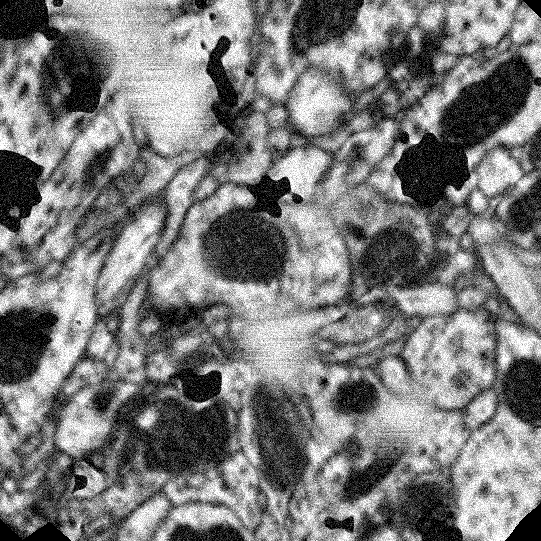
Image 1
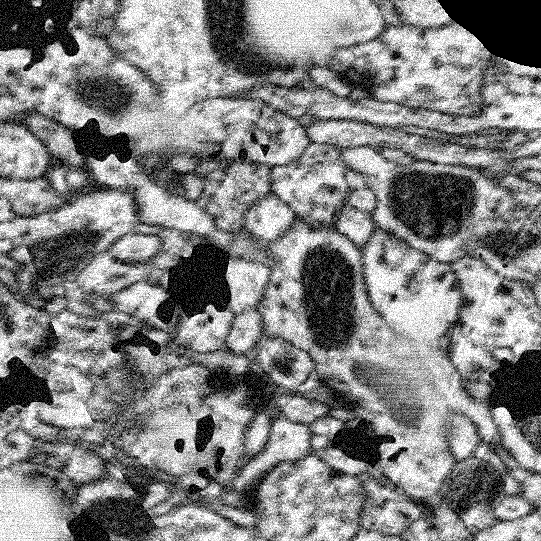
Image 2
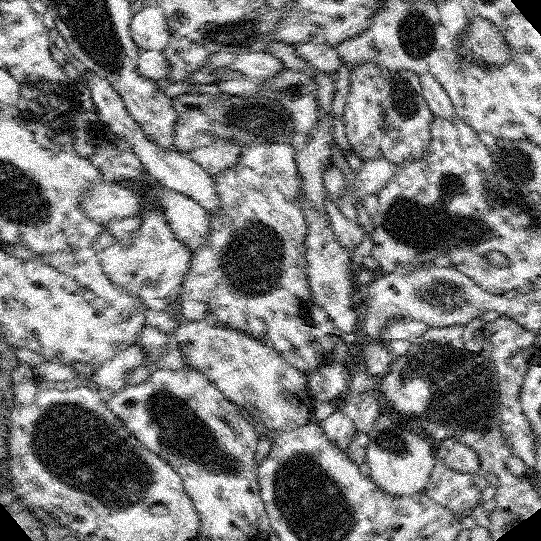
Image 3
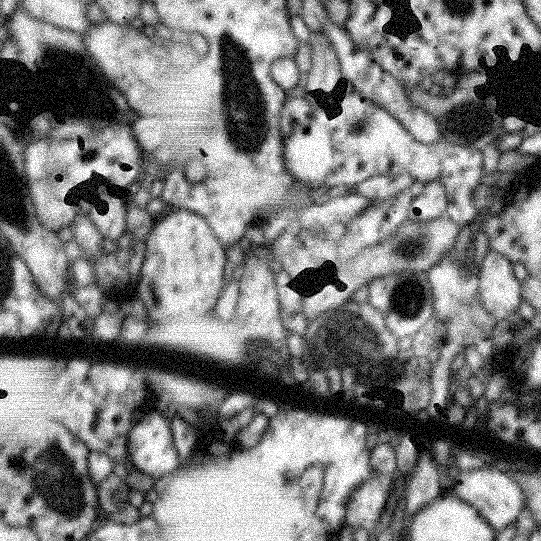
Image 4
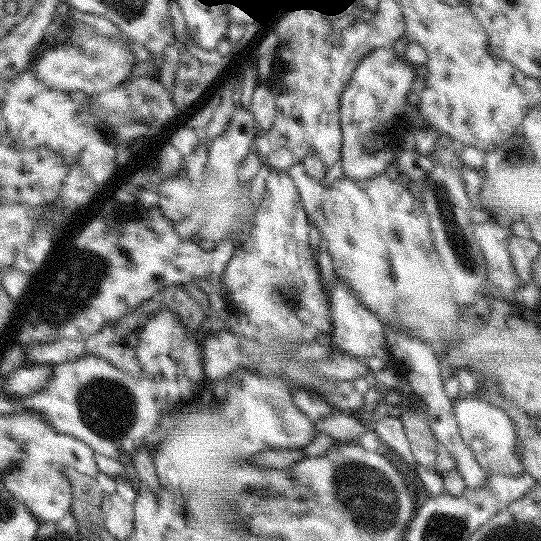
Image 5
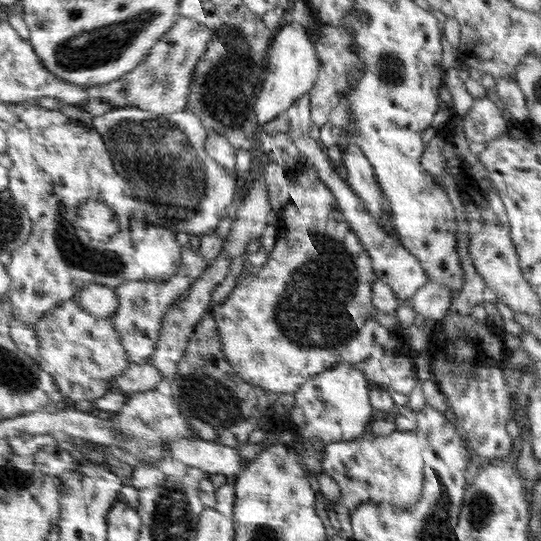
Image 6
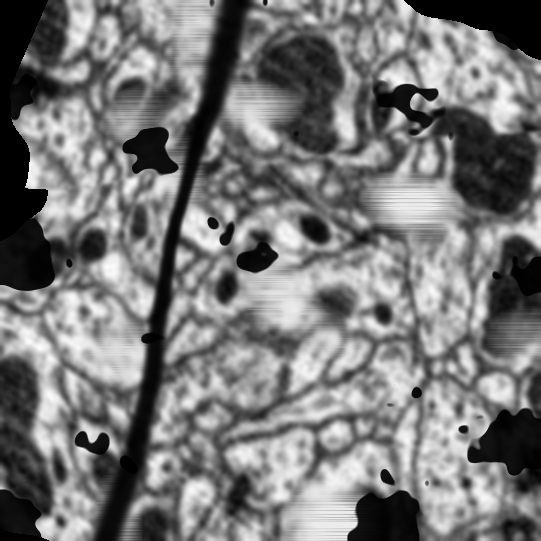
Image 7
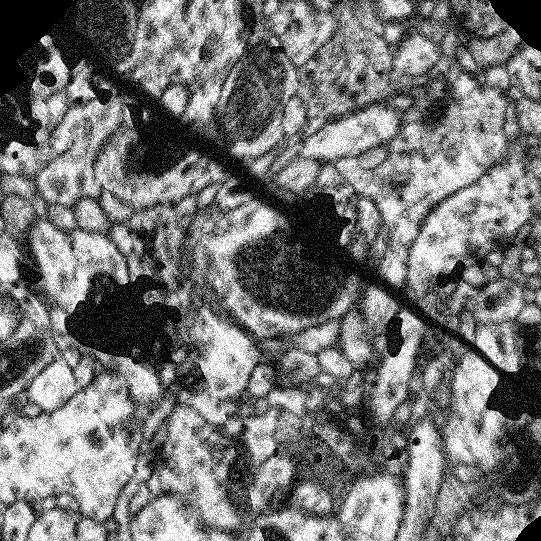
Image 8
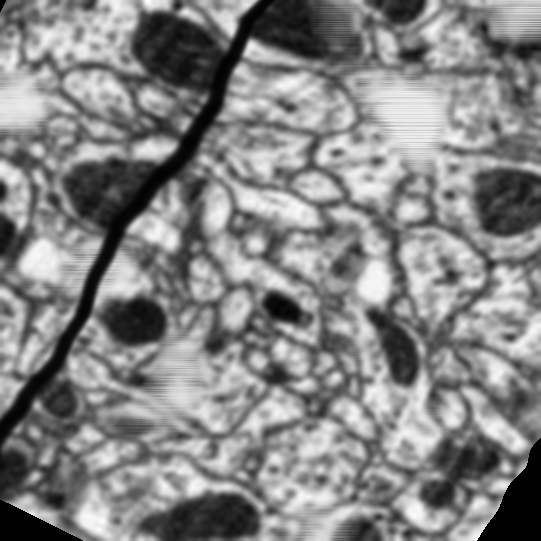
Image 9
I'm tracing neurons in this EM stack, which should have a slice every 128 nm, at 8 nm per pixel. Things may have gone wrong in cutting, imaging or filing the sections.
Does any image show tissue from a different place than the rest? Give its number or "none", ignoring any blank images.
4

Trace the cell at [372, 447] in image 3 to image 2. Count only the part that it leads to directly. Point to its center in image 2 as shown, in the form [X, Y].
[14, 150]

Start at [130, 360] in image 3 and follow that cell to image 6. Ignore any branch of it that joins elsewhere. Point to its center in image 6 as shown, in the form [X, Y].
[432, 301]

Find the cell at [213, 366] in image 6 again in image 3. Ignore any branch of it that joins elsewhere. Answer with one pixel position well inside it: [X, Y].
[208, 117]

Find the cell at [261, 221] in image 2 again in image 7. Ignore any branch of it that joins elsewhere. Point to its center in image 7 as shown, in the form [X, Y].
[356, 351]

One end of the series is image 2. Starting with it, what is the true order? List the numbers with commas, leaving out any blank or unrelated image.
2, 9, 7, 3, 1, 6, 8, 5

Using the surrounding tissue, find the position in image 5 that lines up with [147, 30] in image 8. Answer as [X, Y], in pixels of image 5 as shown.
[1, 181]

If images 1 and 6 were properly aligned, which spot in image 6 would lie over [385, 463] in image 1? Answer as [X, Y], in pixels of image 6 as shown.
[62, 225]

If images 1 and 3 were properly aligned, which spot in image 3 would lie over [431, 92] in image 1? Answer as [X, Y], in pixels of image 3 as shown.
[82, 85]

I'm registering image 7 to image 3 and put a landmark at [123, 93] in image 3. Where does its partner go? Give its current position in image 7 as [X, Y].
[199, 471]

